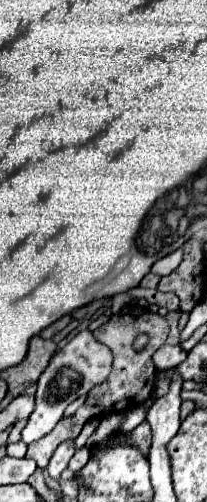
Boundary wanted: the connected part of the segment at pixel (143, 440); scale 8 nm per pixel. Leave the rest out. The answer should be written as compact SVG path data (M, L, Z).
M148 421L140 423L136 429L128 431L128 433L120 433L122 437L128 437L132 445L136 445L136 449L140 449L146 457L148 457L148 451L150 451L150 445L152 445L152 431L148 427Z

